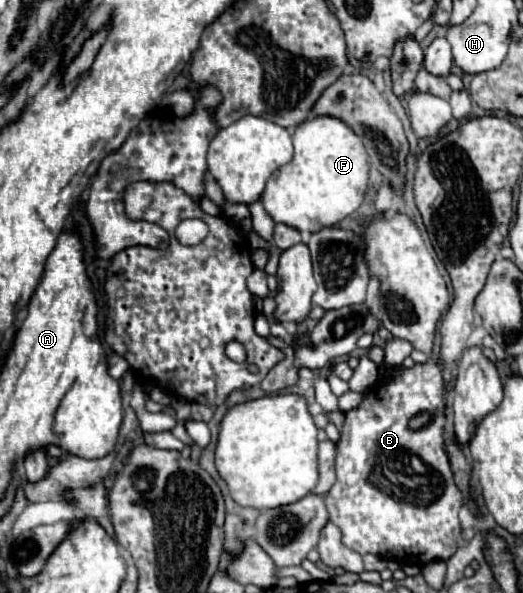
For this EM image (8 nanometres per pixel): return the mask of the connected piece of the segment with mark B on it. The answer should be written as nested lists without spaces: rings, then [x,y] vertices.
[[[434,359],[426,361],[426,363],[416,363],[414,367],[398,367],[398,369],[386,369],[386,381],[372,393],[364,395],[364,401],[346,413],[346,421],[342,427],[342,437],[336,445],[336,483],[332,485],[332,489],[326,493],[326,509],[328,509],[328,517],[334,525],[338,525],[338,529],[342,531],[342,541],[346,547],[358,551],[360,555],[366,553],[376,553],[384,559],[392,559],[398,563],[410,563],[410,565],[418,565],[424,567],[424,563],[430,561],[448,561],[456,549],[458,543],[456,539],[460,537],[460,521],[458,521],[458,511],[462,507],[464,495],[462,491],[456,487],[454,483],[454,475],[450,471],[450,463],[448,457],[444,453],[444,427],[446,427],[446,403],[448,403],[448,395],[446,395],[446,383],[442,381],[442,373],[440,367]]]

